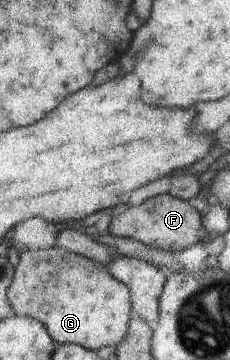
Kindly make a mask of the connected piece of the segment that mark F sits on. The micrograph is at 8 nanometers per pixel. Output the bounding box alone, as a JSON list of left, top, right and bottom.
[110,193,209,253]

